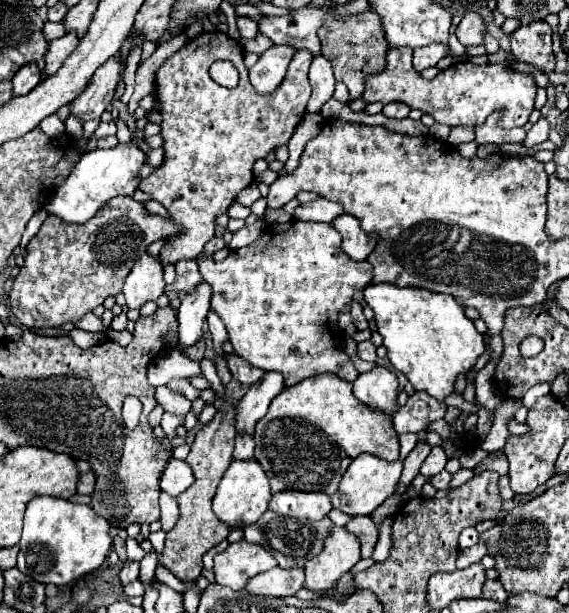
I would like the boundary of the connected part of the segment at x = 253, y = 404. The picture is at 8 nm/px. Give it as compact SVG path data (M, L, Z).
M266 373L262 381L254 383L234 407L234 427L240 435L252 435L258 419L268 411L270 401L284 389L280 373Z

